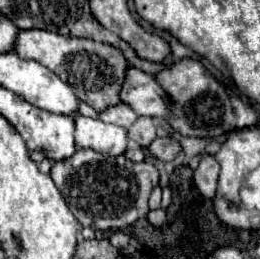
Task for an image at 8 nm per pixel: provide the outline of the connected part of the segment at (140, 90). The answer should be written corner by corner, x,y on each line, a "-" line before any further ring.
127,67
119,97
121,103
129,105
137,115
169,117
169,99
161,93
155,77
137,67

